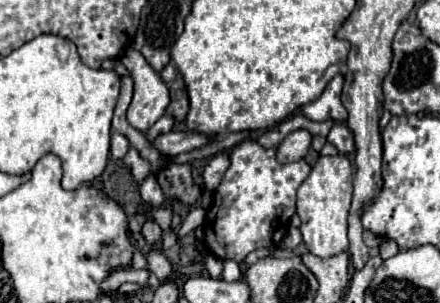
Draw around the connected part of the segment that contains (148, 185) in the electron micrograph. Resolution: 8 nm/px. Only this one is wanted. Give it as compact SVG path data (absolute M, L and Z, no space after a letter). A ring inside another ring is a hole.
M154 174L146 176L142 182L140 182L140 196L146 204L152 204L152 206L162 206L164 204L164 196L162 196L162 188L158 186L158 180L154 178Z

